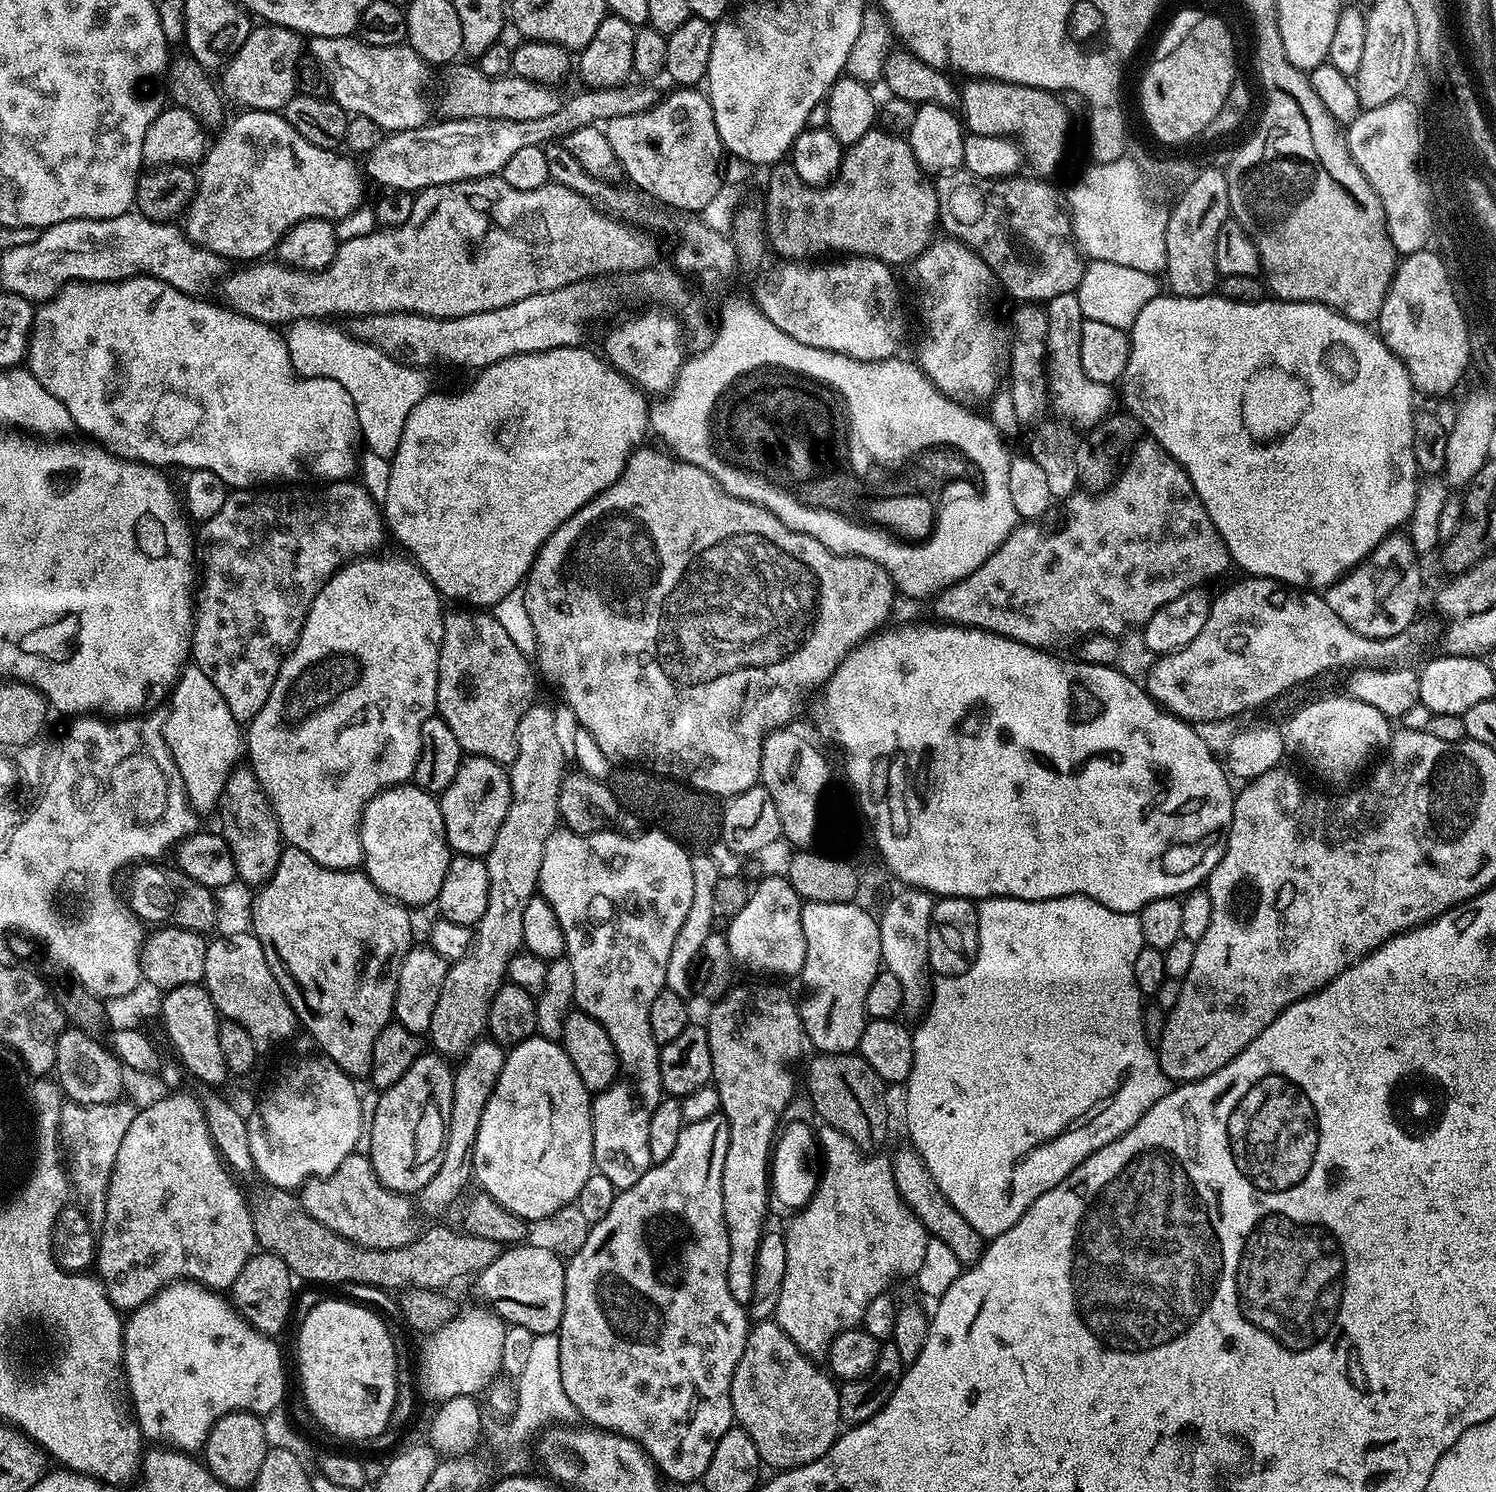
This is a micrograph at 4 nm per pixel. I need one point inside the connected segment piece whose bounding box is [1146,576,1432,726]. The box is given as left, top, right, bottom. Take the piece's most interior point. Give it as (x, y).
(1262, 637)

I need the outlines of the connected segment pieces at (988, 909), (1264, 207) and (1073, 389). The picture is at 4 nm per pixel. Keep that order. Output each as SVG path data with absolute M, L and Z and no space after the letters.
M989 896L988 899L976 904L976 913L978 914L978 942L980 945L976 951L976 956L972 959L972 965L965 972L959 972L955 976L937 975L935 977L930 988L930 999L926 1005L926 1011L923 1013L923 1015L925 1014L924 1022L914 1028L912 1032L914 1066L910 1070L906 1087L903 1089L903 1091L905 1090L904 1116L908 1119L908 1136L913 1140L909 1141L926 1162L930 1174L934 1174L934 1182L938 1182L942 1194L946 1194L946 1198L954 1206L954 1210L958 1210L958 1214L962 1214L962 1218L966 1218L966 1222L970 1222L970 1226L974 1226L974 1230L979 1236L991 1238L1010 1230L1010 1226L1014 1226L1014 1222L1018 1222L1022 1218L1022 1214L1026 1214L1028 1207L1038 1197L1046 1194L1046 1190L1058 1186L1058 1182L1062 1182L1079 1164L1083 1164L1086 1158L1090 1158L1090 1154L1102 1150L1102 1146L1114 1142L1122 1134L1126 1134L1126 1130L1133 1128L1138 1122L1138 1118L1142 1118L1142 1114L1146 1114L1146 1110L1150 1110L1150 1106L1154 1106L1154 1102L1158 1102L1170 1090L1170 1081L1164 1075L1163 1070L1160 1069L1160 1059L1153 1041L1148 1040L1144 1033L1142 997L1138 986L1134 982L1134 966L1132 965L1141 950L1146 947L1142 938L1142 922L1137 913L1115 912L1088 896L1059 896L1049 900L1015 900L1009 896Z
M1290 94L1284 96L1284 100L1280 100L1280 96L1272 96L1272 108L1268 108L1268 116L1264 116L1264 128L1260 128L1260 132L1268 136L1268 140L1260 140L1260 136L1256 136L1256 144L1252 144L1252 164L1260 164L1260 168L1256 168L1252 176L1260 176L1260 180L1244 180L1248 172L1236 172L1234 163L1230 163L1226 168L1232 171L1232 188L1248 188L1248 212L1256 212L1256 228L1247 228L1244 233L1250 237L1258 250L1260 272L1267 291L1278 300L1302 302L1303 304L1325 304L1327 308L1333 308L1335 312L1341 312L1343 316L1357 320L1359 324L1371 325L1379 317L1382 302L1386 298L1398 263L1396 247L1390 242L1384 226L1384 211L1378 194L1374 194L1374 188L1370 186L1370 182L1366 182L1362 170L1358 170L1356 164L1318 164L1312 142L1310 142L1308 126L1304 118L1300 116L1298 108L1290 102Z
M1075 292L1058 294L1058 298L1050 298L1046 301L1046 311L1048 316L1048 391L1054 397L1055 403L1057 400L1059 406L1063 408L1065 412L1063 415L1073 425L1081 424L1081 429L1087 430L1113 411L1113 389L1102 382L1094 382L1090 378L1086 378L1086 374L1082 370L1078 346L1080 345L1080 327L1085 319L1082 314L1082 306L1078 306Z

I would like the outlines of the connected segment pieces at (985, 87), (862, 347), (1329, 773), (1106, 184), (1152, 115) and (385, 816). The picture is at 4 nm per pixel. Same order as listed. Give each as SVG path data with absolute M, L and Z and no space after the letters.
M968 78L958 88L958 112L962 123L971 135L974 136L1007 136L1015 138L1021 144L1027 163L1037 177L1051 177L1051 172L1060 164L1064 156L1064 143L1068 140L1069 113L1061 101L1045 88L1035 88L1025 84L1011 84L1005 80L989 80L987 78Z
M869 256L841 259L841 264L828 262L780 262L756 284L754 302L782 334L790 334L806 346L831 352L845 352L855 360L891 360L897 355L900 343L908 336L908 312L904 309L904 296L900 284L889 265Z
M1347 694L1328 696L1300 708L1282 724L1284 750L1290 757L1297 756L1310 771L1328 784L1348 784L1368 764L1375 752L1383 753L1394 731L1389 717L1374 706L1353 700Z
M1128 159L1123 162L1110 162L1104 164L1091 163L1088 167L1069 188L1068 192L1065 191L1064 202L1067 206L1069 213L1069 222L1072 226L1073 243L1080 254L1088 260L1098 260L1117 263L1118 266L1133 267L1134 270L1140 270L1142 273L1150 273L1157 275L1164 269L1166 262L1166 242L1165 230L1166 222L1168 221L1169 209L1167 205L1160 204L1155 198L1155 190L1148 178L1149 173L1142 167L1138 166L1136 160Z
M1214 14L1211 20L1203 20L1186 38L1186 43L1171 52L1168 60L1152 60L1140 80L1139 111L1152 120L1152 128L1160 132L1163 140L1184 140L1184 136L1192 136L1192 132L1205 129L1208 120L1221 110L1220 100L1224 100L1224 92L1228 92L1228 83L1232 78L1232 53L1238 50L1238 44L1232 41L1232 32L1221 24L1221 17Z
M411 782L385 788L364 808L360 841L364 851L363 871L378 890L405 906L431 905L436 901L454 853L448 847L440 802L433 793Z

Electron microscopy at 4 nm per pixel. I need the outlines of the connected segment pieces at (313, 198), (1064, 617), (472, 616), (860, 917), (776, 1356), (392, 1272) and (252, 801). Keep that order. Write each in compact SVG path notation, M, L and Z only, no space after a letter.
M244 110L239 113L241 116L236 116L227 121L219 129L220 137L213 139L209 143L208 151L204 154L204 159L199 161L198 175L196 176L196 191L192 193L192 199L188 201L188 207L183 213L182 232L187 236L193 244L197 244L199 248L210 250L214 254L218 254L225 261L236 260L232 262L256 262L261 258L267 257L268 252L279 245L280 240L292 229L295 224L310 218L322 218L333 222L340 221L344 216L350 215L356 208L361 207L364 196L364 184L366 185L365 177L361 174L358 166L350 161L347 155L339 156L341 153L336 150L319 148L314 146L314 142L306 142L306 138L302 138L302 134L298 134L298 130L294 130L294 126L290 126L290 122L286 122L286 118L279 111L275 112L258 112L255 110Z
M1151 438L1141 439L1131 449L1126 463L1119 469L1114 483L1107 491L1100 490L1093 494L1088 490L1077 490L1067 497L1063 504L1064 525L1057 532L1043 532L1038 526L1040 524L1036 522L1017 523L1016 529L1004 539L998 546L998 550L994 550L994 554L990 554L990 558L986 558L986 562L982 562L982 566L978 566L978 570L966 574L966 578L954 582L948 588L943 588L935 594L931 601L933 603L932 612L936 615L933 617L945 624L954 624L961 628L980 628L984 632L993 632L1010 638L1014 642L1022 642L1031 648L1060 650L1056 648L1064 648L1067 644L1082 639L1083 636L1085 638L1091 636L1123 637L1129 631L1128 624L1143 626L1159 608L1166 606L1166 602L1174 602L1174 598L1186 594L1191 588L1207 585L1207 580L1222 575L1227 568L1230 568L1228 547L1224 545L1224 540L1218 534L1210 514L1206 514L1206 506L1202 506L1190 478L1184 473L1184 468L1167 450L1161 448Z
M468 610L472 612L449 611L444 618L444 633L438 658L438 686L436 687L436 712L440 719L454 730L454 738L458 738L461 749L473 756L485 756L499 764L510 766L518 754L516 735L518 722L522 714L533 703L532 695L536 692L536 680L532 677L534 664L529 657L514 646L514 642L498 626L492 615L484 610Z
M808 902L802 907L802 934L806 938L806 958L804 959L804 970L802 973L802 981L804 980L804 988L808 993L804 996L804 1001L799 1001L798 1007L800 1017L802 1018L802 1026L806 1030L806 1040L809 1045L816 1047L817 1053L826 1052L850 1052L855 1053L860 1046L862 1038L862 1030L866 1023L866 993L870 990L874 978L882 971L882 961L880 958L880 922L875 915L872 916L864 908L859 908L859 903L839 904L838 902Z
M769 1318L753 1323L748 1330L746 1338L746 1346L742 1350L742 1358L738 1358L738 1366L734 1370L734 1378L732 1379L732 1414L735 1423L739 1427L746 1430L746 1434L750 1434L750 1438L754 1442L754 1446L758 1450L761 1461L765 1465L768 1464L772 1470L787 1470L790 1468L801 1468L803 1464L814 1462L818 1458L822 1458L822 1454L826 1454L826 1450L830 1450L830 1446L835 1442L837 1436L842 1431L842 1421L840 1419L840 1390L837 1381L823 1367L820 1368L815 1364L813 1357L807 1352L803 1352L790 1337L777 1326L775 1319Z
M272 1188L257 1204L251 1205L252 1225L256 1235L257 1245L265 1252L272 1252L291 1270L293 1277L313 1280L316 1284L365 1284L368 1288L430 1288L444 1290L447 1284L460 1280L463 1276L475 1278L479 1272L486 1270L494 1258L498 1258L502 1245L490 1238L474 1238L465 1232L457 1232L451 1226L444 1228L423 1229L422 1235L412 1243L401 1248L361 1248L358 1244L351 1244L346 1238L334 1234L318 1218L314 1218L300 1203L300 1197L295 1191L282 1188Z
M243 767L232 768L225 780L218 803L218 811L220 810L218 828L232 851L237 877L249 886L259 886L272 877L278 866L282 837L278 818L274 814L271 802L268 801L268 796L260 789L258 778L251 767Z

